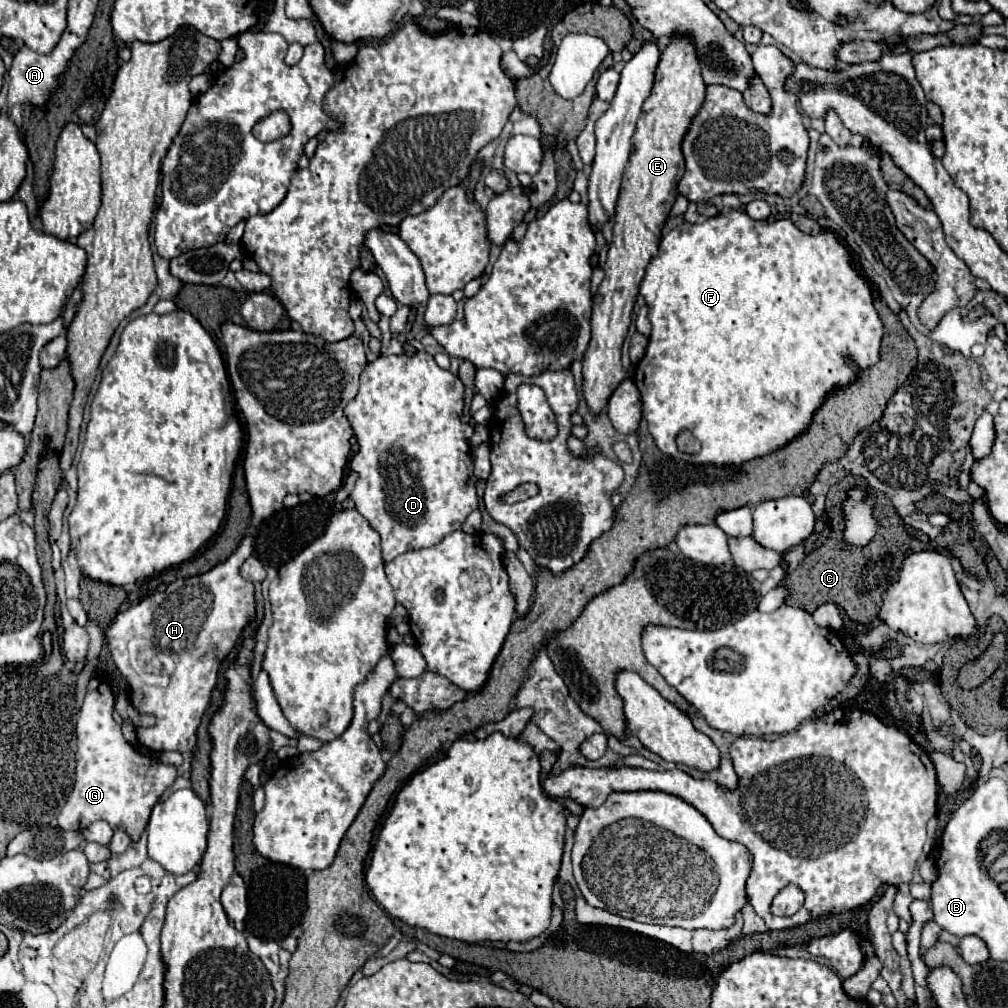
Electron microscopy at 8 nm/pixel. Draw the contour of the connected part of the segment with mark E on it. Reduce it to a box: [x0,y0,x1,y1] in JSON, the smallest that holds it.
[583,37,705,417]

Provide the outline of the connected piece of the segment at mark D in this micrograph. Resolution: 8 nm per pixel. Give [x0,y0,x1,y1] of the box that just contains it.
[345,351,479,561]

